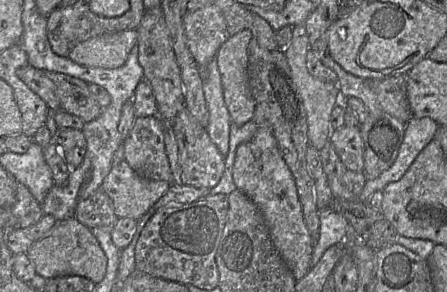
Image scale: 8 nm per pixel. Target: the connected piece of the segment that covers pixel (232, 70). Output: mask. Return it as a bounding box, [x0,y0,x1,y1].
[216,30,255,125]

